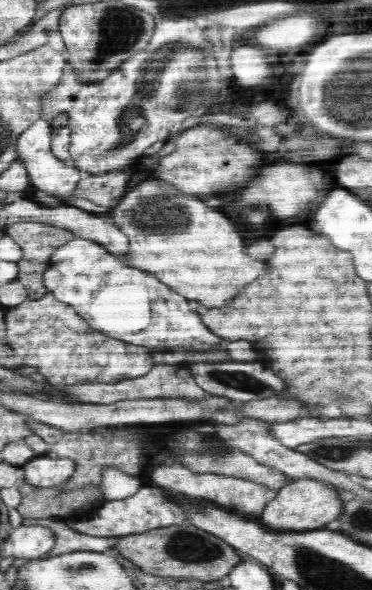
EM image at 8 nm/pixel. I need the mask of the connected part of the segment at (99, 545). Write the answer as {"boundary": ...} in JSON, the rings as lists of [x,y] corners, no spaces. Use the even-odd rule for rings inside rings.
{"boundary":[[[24,519],[23,526],[40,525],[54,531],[54,549],[48,551],[47,557],[56,557],[60,553],[72,553],[72,551],[96,551],[109,552],[113,549],[114,537],[100,537],[78,533],[60,520],[50,519]]]}

